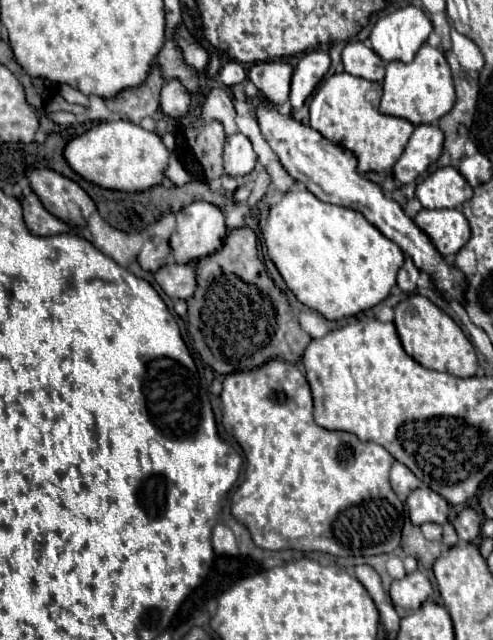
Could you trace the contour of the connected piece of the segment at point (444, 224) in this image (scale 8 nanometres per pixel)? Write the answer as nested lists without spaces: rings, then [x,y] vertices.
[[[421,209],[415,223],[431,237],[443,257],[455,255],[471,237],[469,223],[457,209]]]

